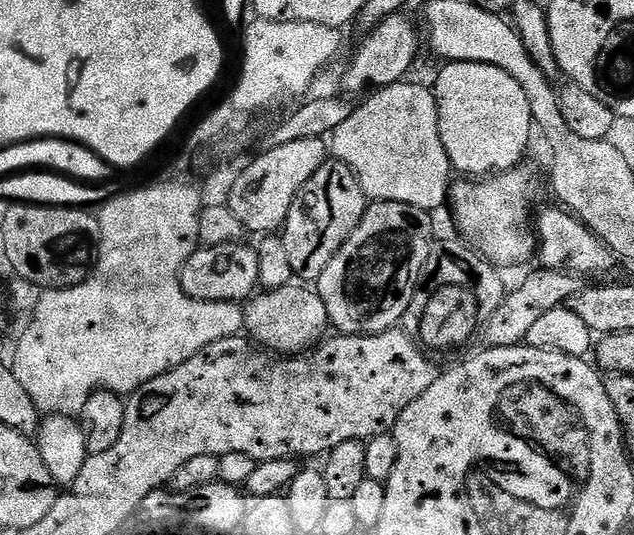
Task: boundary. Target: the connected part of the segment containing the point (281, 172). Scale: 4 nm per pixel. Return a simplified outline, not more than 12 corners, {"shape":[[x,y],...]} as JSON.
{"shape":[[321,137],[284,143],[239,175],[228,204],[274,235],[328,159]]}

